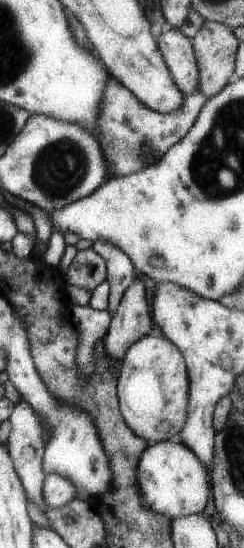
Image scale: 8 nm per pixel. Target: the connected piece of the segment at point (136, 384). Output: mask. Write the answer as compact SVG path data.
M143 336L123 354L117 378L117 404L125 426L147 444L175 440L185 422L185 406L189 394L189 378L185 362L165 338Z

